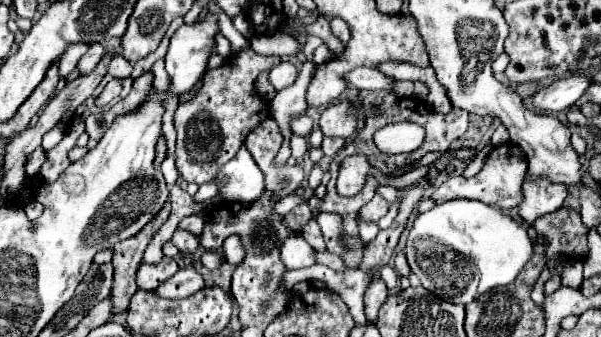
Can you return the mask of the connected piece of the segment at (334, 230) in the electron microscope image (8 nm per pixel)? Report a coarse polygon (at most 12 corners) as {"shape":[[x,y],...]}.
{"shape":[[318,212],[316,222],[328,250],[344,254],[342,218]]}

